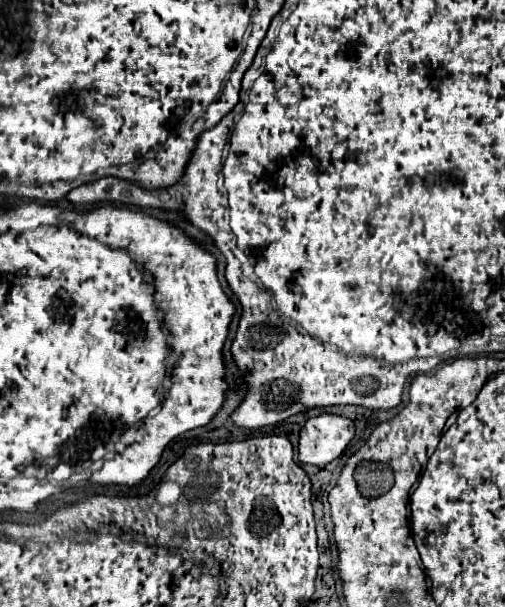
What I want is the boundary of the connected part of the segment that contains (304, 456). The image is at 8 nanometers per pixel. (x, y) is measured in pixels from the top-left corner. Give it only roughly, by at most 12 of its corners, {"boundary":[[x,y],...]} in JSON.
{"boundary":[[323,413],[299,437],[299,461],[323,467],[355,437],[355,423]]}

